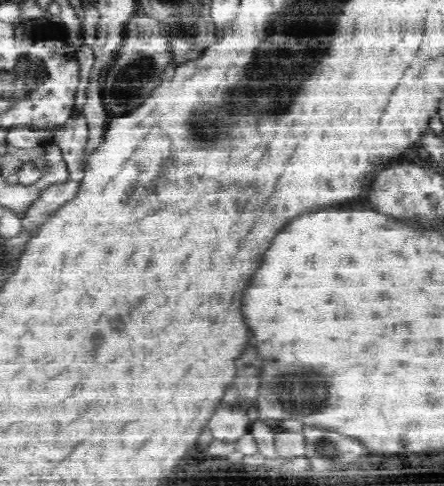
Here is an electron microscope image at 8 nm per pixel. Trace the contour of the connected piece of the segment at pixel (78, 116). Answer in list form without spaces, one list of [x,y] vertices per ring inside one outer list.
[[[75,102],[70,112],[69,120],[55,132],[53,143],[61,149],[70,177],[80,182],[84,176],[81,173],[80,154],[88,133],[87,117],[83,116],[83,111]]]

